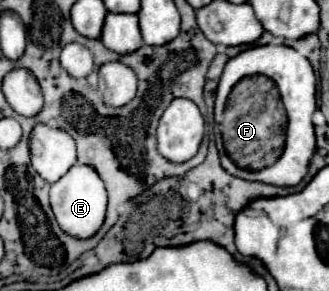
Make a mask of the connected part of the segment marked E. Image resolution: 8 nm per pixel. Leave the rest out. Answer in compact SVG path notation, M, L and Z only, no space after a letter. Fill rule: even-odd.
M74 164L58 182L50 188L50 204L54 210L54 216L64 232L76 238L88 238L92 236L104 222L106 214L106 186L100 178L100 174L86 164Z

